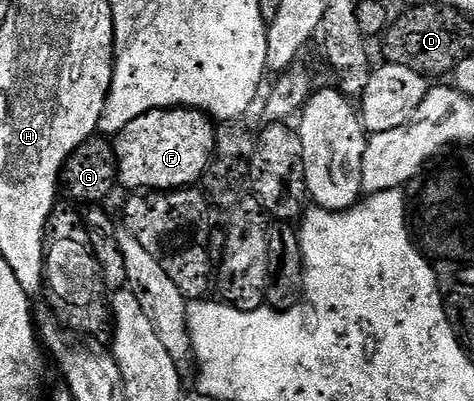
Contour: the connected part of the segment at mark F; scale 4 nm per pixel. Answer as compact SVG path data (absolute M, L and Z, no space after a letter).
M152 110L131 120L131 124L112 139L117 157L117 181L129 192L164 192L192 187L200 183L213 158L216 143L214 123L200 110Z

